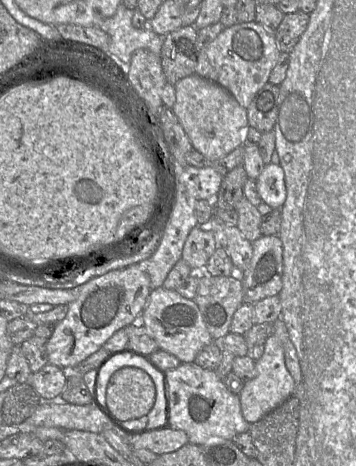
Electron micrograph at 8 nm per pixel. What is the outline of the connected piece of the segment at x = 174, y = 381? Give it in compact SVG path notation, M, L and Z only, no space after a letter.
M181 363L178 367L165 371L171 428L185 431L189 443L203 445L212 440L233 440L236 435L249 432L252 423L247 422L242 415L239 394L231 392L215 370L204 369L195 363Z

